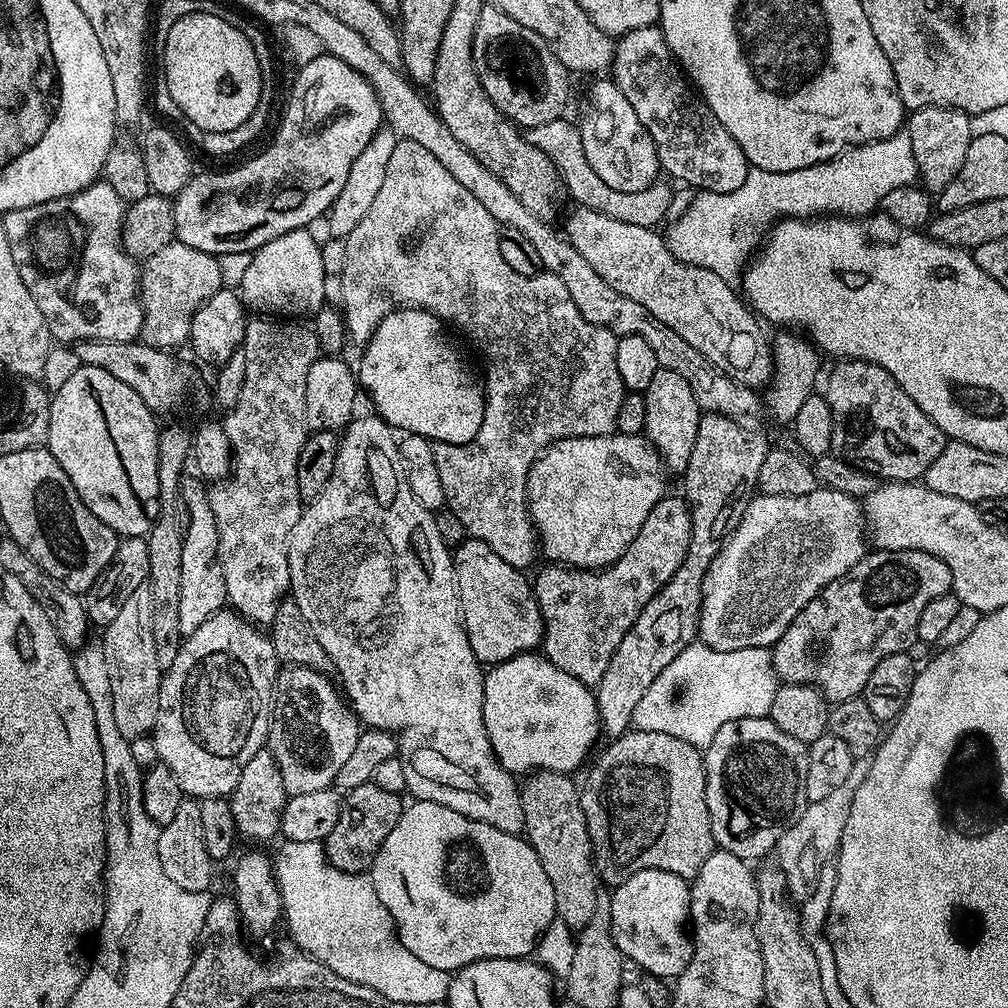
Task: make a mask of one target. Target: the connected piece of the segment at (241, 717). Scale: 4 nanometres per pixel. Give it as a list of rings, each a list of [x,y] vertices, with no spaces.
[[[235,611],[215,612],[210,618],[206,618],[206,622],[202,622],[202,626],[198,626],[198,630],[184,637],[184,643],[178,650],[178,658],[174,658],[174,666],[163,669],[158,694],[158,718],[150,737],[156,744],[159,763],[170,766],[170,774],[174,774],[174,778],[178,780],[178,786],[184,791],[185,797],[195,798],[197,801],[215,796],[231,797],[234,786],[238,786],[238,777],[242,775],[246,762],[250,762],[250,758],[254,758],[254,754],[258,754],[265,747],[272,723],[272,694],[276,691],[278,661],[271,639],[260,632],[263,631],[257,625],[241,618]]]

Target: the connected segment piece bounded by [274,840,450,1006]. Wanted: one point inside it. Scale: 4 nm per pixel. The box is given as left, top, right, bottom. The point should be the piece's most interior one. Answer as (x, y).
(336, 917)

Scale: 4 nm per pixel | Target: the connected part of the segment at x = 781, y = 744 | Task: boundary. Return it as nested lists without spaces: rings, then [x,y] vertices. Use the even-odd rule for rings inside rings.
[[[768,716],[726,722],[703,749],[704,790],[712,839],[723,851],[753,862],[771,853],[778,838],[809,804],[803,792],[806,745],[790,738]]]

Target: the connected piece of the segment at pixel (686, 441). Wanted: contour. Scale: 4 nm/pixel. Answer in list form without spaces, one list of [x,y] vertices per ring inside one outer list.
[[[661,367],[656,371],[650,386],[642,395],[646,402],[643,435],[656,449],[663,467],[669,473],[682,474],[690,462],[690,450],[694,446],[694,438],[698,434],[702,415],[698,402],[694,402],[694,394],[689,384],[681,376],[674,374],[674,370]]]

